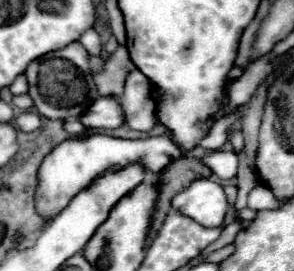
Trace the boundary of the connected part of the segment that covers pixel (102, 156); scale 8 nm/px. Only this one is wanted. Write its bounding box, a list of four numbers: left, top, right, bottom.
[38,135,182,221]

